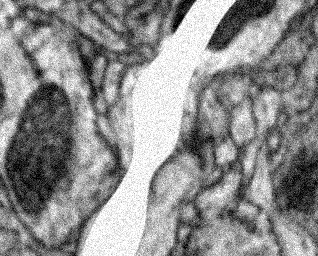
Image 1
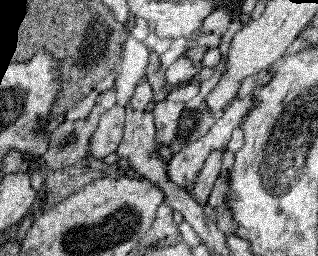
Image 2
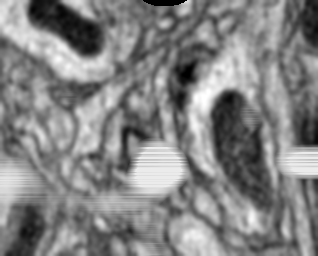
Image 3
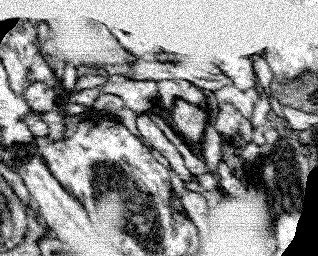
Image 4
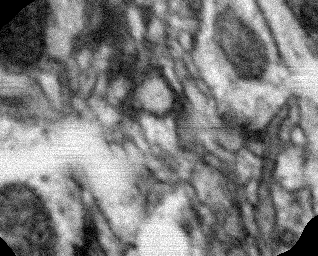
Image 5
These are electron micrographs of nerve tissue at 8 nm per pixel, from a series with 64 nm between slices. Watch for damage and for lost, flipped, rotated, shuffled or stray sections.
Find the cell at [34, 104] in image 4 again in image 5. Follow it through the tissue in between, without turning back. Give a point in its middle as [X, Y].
[290, 173]

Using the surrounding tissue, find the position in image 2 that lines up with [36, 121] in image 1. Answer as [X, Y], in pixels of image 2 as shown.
[291, 162]

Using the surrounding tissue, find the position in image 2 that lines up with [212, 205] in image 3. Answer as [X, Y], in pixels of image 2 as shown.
[272, 79]

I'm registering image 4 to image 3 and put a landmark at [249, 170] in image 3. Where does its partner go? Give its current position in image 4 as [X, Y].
[144, 230]

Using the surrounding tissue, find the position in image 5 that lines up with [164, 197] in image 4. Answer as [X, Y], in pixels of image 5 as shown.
[203, 32]

